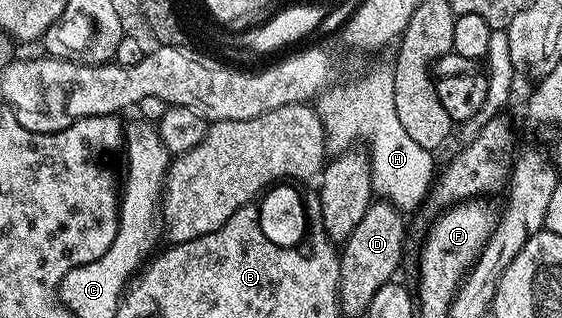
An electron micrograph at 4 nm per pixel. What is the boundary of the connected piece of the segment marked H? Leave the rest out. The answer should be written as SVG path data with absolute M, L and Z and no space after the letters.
M390 65L375 66L368 74L360 76L356 82L351 82L348 86L334 85L331 89L319 95L317 99L317 109L319 119L325 128L327 137L327 148L331 152L342 152L350 150L362 138L367 138L365 143L369 151L371 160L371 188L380 199L386 200L392 206L397 207L400 212L415 209L422 198L428 197L429 191L437 177L437 165L435 166L436 155L432 151L421 148L421 144L405 133L405 128L401 125L401 120L397 120L397 108L393 104L393 76L394 69Z

